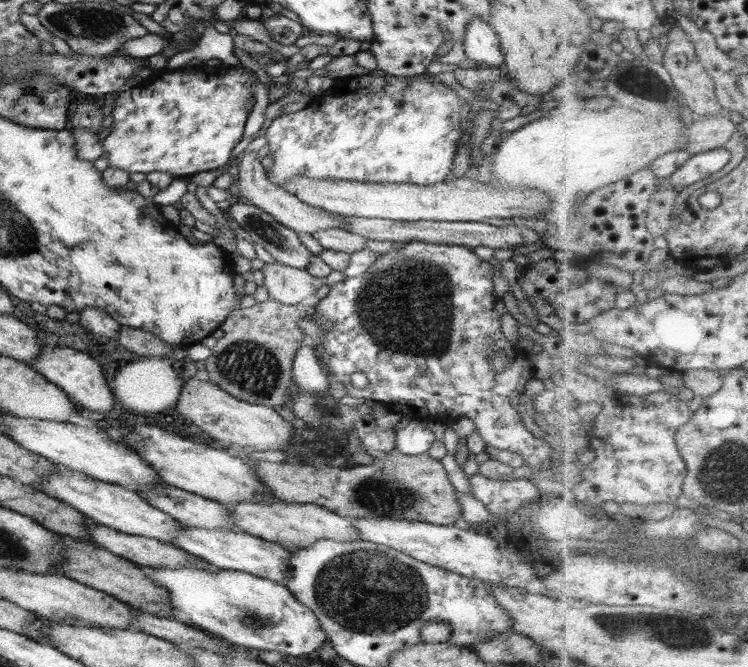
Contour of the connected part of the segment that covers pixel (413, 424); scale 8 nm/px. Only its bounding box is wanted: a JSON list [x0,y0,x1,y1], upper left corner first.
[395,417,435,456]

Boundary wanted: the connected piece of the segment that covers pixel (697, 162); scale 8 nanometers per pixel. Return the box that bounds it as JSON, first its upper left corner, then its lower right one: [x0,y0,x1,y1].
[671,147,732,187]

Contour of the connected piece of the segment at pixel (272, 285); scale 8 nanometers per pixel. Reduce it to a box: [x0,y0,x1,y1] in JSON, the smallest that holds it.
[264,263,326,305]

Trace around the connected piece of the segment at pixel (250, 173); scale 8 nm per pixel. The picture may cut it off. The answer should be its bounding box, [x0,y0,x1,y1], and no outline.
[234,151,346,234]

